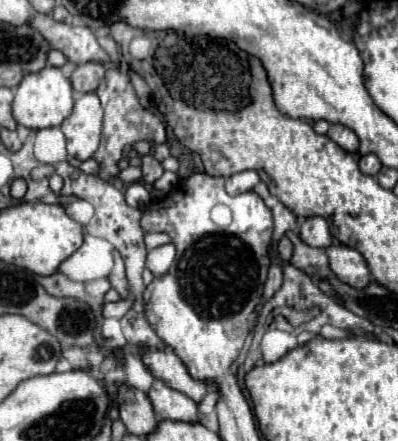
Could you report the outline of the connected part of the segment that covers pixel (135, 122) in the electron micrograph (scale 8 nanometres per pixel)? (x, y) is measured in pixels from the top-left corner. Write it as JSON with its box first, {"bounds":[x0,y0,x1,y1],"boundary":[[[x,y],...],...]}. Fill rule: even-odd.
{"bounds":[95,70,167,180],"boundary":[[[111,70],[107,72],[107,96],[109,100],[105,102],[105,118],[103,118],[103,132],[101,132],[101,146],[97,148],[95,152],[95,160],[99,162],[101,166],[101,172],[99,176],[103,180],[107,178],[113,178],[119,174],[119,160],[121,160],[121,154],[123,154],[123,148],[129,146],[129,144],[135,144],[139,140],[147,140],[147,142],[155,142],[155,144],[161,144],[161,142],[167,142],[167,134],[165,134],[165,124],[151,112],[143,110],[137,96],[135,96],[135,90],[129,82],[127,76]]]}

